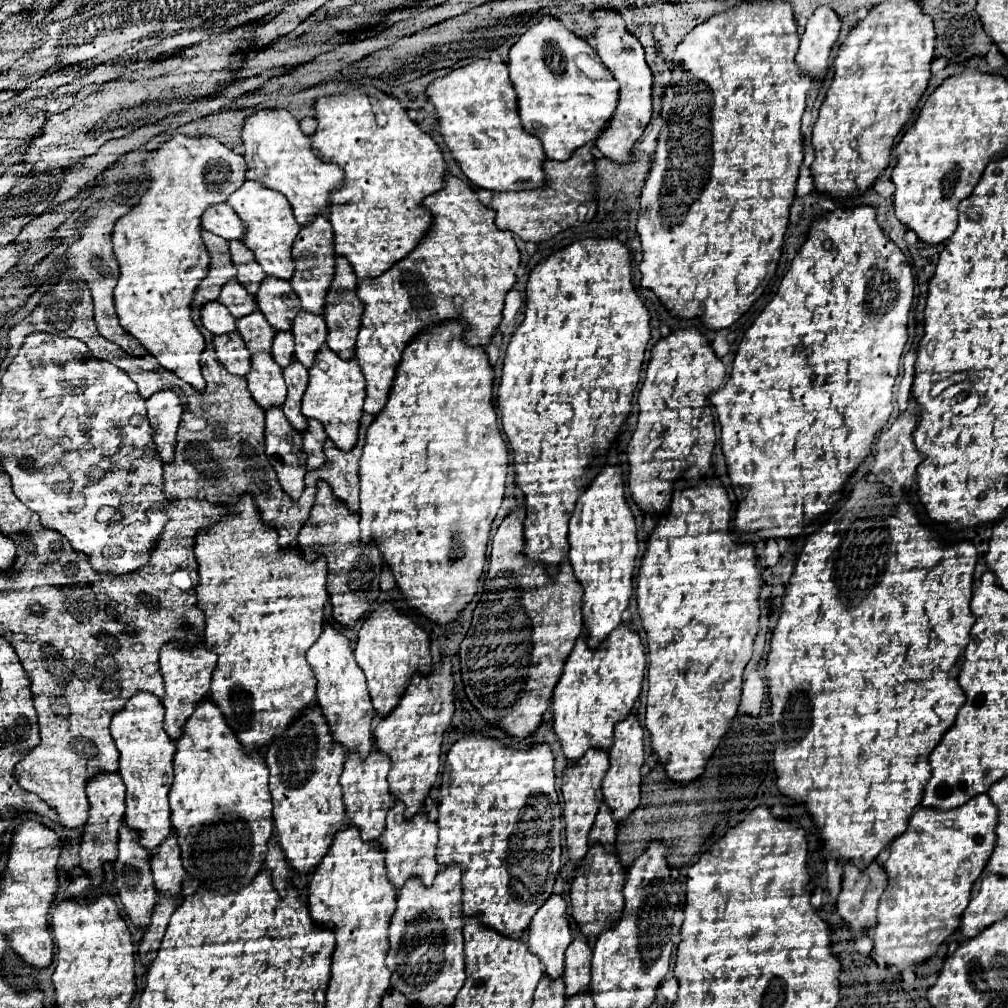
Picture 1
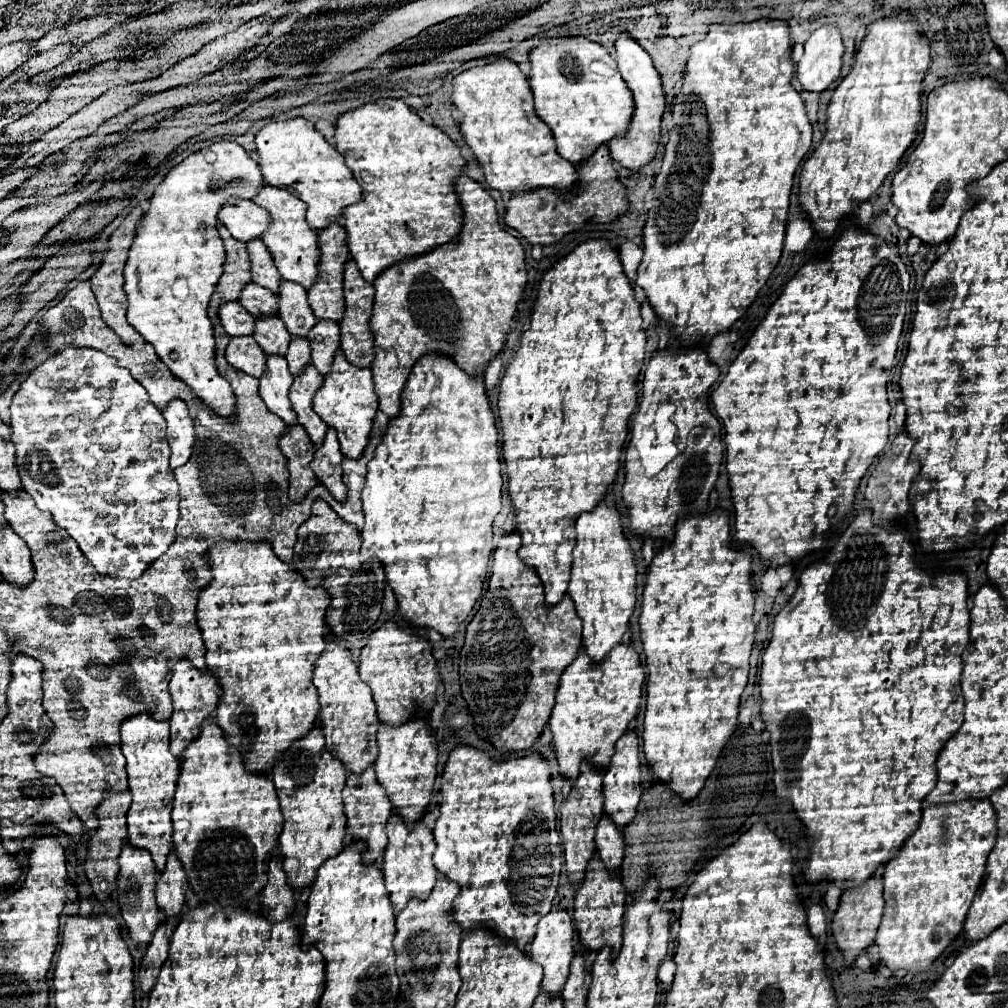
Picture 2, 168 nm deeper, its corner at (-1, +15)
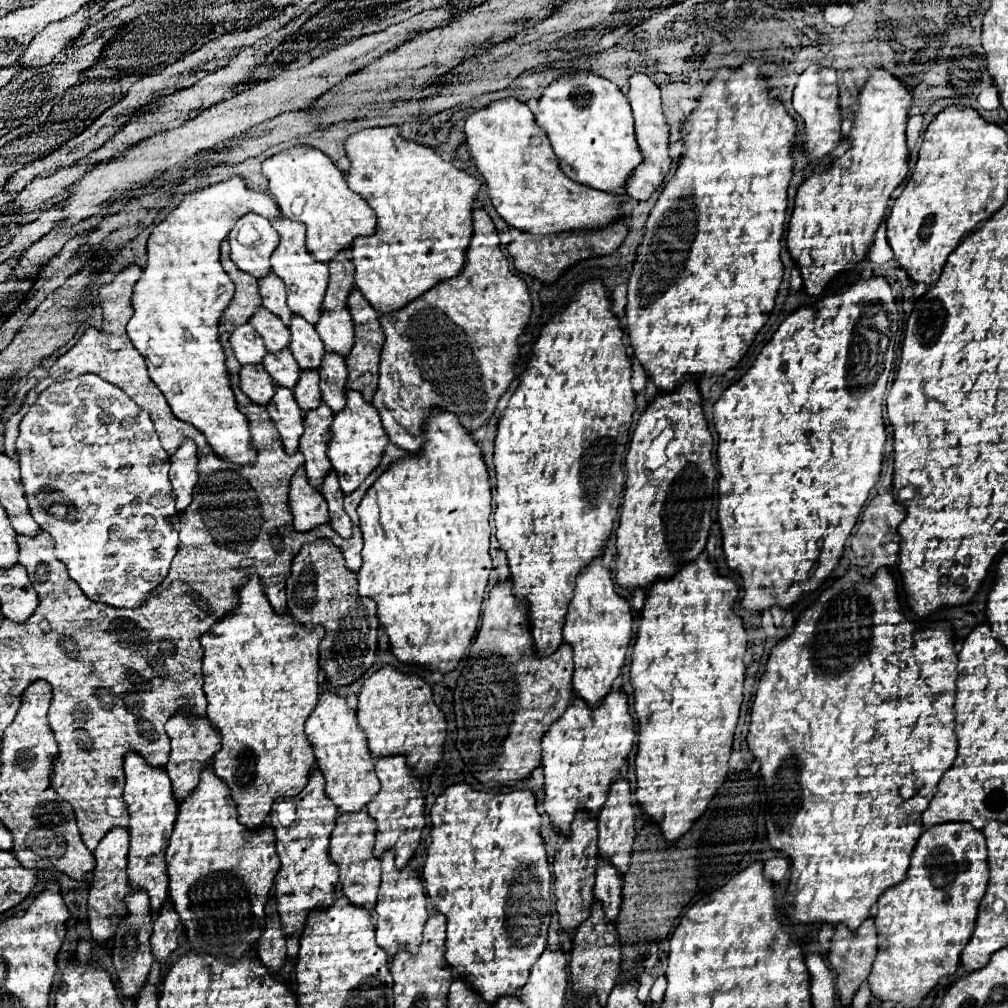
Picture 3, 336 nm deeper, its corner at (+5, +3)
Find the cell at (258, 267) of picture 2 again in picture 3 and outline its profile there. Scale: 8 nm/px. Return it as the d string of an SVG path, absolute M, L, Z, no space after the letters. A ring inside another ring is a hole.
M269 271L265 277L257 279L257 283L259 283L259 295L263 299L263 307L269 309L271 313L275 313L277 317L281 317L281 321L285 325L289 325L291 309L285 303L285 285L283 285L283 281L273 271Z

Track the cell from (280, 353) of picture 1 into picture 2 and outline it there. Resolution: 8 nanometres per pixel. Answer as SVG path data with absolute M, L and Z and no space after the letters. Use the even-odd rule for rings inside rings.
M291 337L291 345L289 345L289 353L287 353L287 363L289 363L289 371L293 375L301 373L301 369L305 369L305 365L309 365L309 341L301 339L301 337Z

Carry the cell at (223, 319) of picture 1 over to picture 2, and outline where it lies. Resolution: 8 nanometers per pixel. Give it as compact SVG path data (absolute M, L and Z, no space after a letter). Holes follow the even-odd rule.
M237 301L221 305L221 323L231 337L253 335L255 329L255 317L249 311L245 311Z

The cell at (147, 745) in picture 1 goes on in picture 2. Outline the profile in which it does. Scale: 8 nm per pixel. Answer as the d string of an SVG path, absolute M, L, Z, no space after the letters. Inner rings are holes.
M147 713L129 717L121 725L121 749L127 757L129 791L133 795L133 805L127 813L129 843L137 849L149 851L157 871L161 871L165 869L165 857L171 851L171 807L177 777L181 773L179 759L169 751L169 721L155 721Z

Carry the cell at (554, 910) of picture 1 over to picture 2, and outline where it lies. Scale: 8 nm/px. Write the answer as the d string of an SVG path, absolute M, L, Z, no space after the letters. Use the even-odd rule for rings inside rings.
M559 909L559 911L551 911L549 915L541 917L539 927L537 927L537 935L531 943L531 959L543 967L545 977L543 977L541 991L547 993L549 997L557 997L561 993L567 977L569 977L569 963L575 955L573 937L575 937L575 929L573 929L571 915L567 911Z

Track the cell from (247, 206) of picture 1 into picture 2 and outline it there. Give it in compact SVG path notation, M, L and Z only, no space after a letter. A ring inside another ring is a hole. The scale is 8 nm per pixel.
M265 185L253 201L257 205L265 207L273 217L271 227L263 235L263 243L269 247L281 277L285 281L293 281L293 283L303 285L305 289L311 289L319 275L317 265L319 265L321 253L319 253L319 237L305 221L305 213L307 213L305 203L301 199L297 199L295 195L291 195L287 189L277 189L271 185Z

